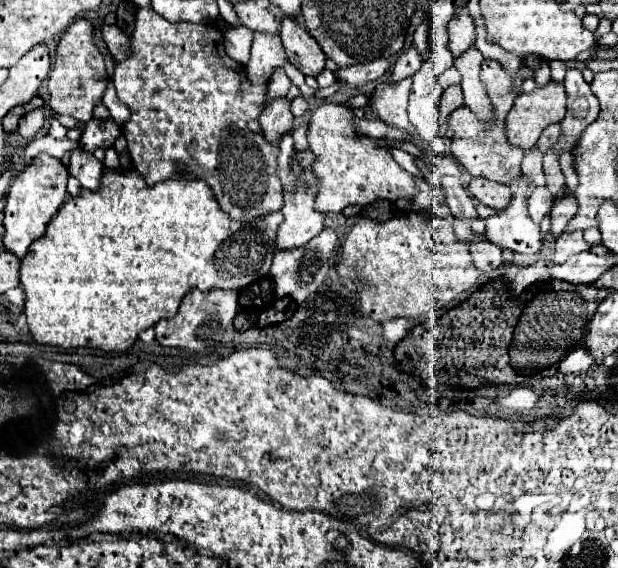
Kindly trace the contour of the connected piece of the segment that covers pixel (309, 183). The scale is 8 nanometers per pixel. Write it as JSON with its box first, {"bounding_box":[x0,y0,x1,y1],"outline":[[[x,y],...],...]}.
{"bounding_box":[276,148,326,250],"outline":[[[310,148],[306,152],[294,150],[292,156],[290,156],[290,172],[296,178],[296,188],[294,190],[284,190],[284,206],[282,206],[284,222],[280,224],[280,230],[278,230],[278,240],[276,240],[278,250],[304,246],[308,240],[312,240],[324,228],[326,214],[320,214],[320,212],[314,210],[314,202],[316,202],[316,174],[312,170],[314,160],[316,160],[316,154],[312,154]]]}

